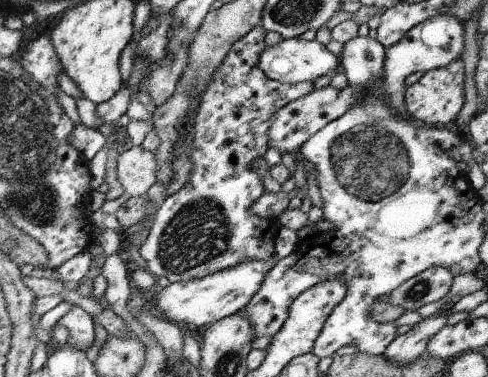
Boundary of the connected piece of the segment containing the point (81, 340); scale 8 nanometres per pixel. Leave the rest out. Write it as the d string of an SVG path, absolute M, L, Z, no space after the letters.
M72 305L72 307L54 324L53 327L48 329L49 336L55 326L60 325L68 331L68 339L66 343L70 347L82 349L85 351L92 345L94 341L93 321L91 316L83 311L80 307Z

